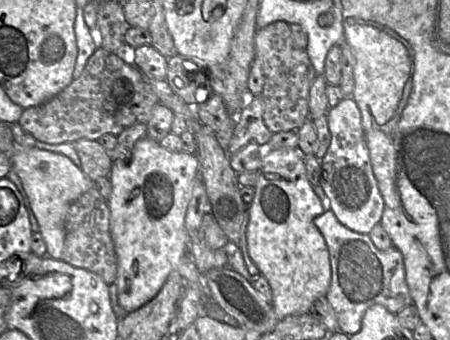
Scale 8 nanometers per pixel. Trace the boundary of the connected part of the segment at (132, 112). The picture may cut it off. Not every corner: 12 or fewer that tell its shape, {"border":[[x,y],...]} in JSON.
{"border":[[100,46],[18,123],[48,144],[147,125],[158,97]]}

